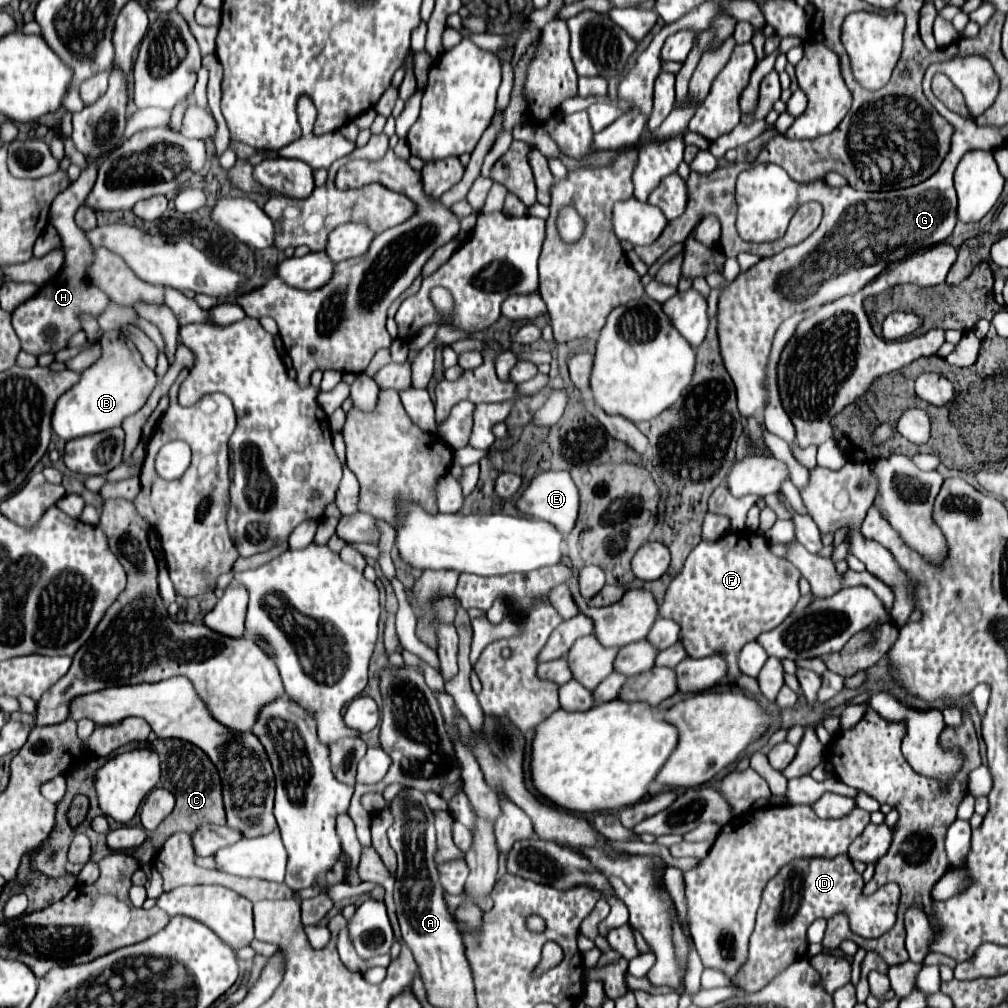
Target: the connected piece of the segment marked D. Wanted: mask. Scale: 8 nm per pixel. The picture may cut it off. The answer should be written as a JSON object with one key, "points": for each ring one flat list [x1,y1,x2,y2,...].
{"points":[[816,857,798,859,784,865,762,891,762,903,756,915,756,927,750,937,748,959,738,977,732,983,744,987,746,993,760,991,774,975,784,971,806,953,806,929,814,919,830,919,836,913,848,913,850,927,854,933,874,939,886,933,896,923,896,911,900,901,900,889,896,883,880,887,874,895,862,893,864,881,852,867,848,857]]}

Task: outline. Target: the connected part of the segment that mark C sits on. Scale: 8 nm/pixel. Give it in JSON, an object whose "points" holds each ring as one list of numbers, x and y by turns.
{"points":[[156,739,150,743,160,755,162,761,162,777,158,787,168,789,176,797,176,811,172,817,176,817,176,829,192,833,202,823,216,823,224,825,224,805,222,805,222,785,218,771,214,769,212,761,198,749,196,745,190,745,188,741,178,739]]}

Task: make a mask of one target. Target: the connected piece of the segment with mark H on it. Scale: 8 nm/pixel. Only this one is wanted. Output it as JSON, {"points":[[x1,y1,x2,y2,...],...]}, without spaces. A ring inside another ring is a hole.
{"points":[[92,161,68,189,64,189,60,195,56,195,56,201,52,203,52,209,50,209,50,223,54,225,54,229,58,231,58,235,62,239,62,247,66,253,64,267,58,271,56,277,52,277,46,285,42,285,34,297,30,297,22,305,18,305,12,313,12,327,22,343,22,349,36,357,42,353,50,353,50,351,56,353,60,349,66,349,68,339,72,335,76,335,78,331,82,331,80,315,86,313,86,315,92,315,94,319,98,319,98,315,110,303,110,297,106,297,106,293,102,289,98,289,86,273,86,265,90,265,90,261,94,261,94,247,90,245,86,233,80,231,78,225,74,223,74,211,86,201,88,193,92,191,94,181,96,181,96,171,98,171,98,161],[46,327,56,329,54,339,46,339,46,335,44,335]]}

